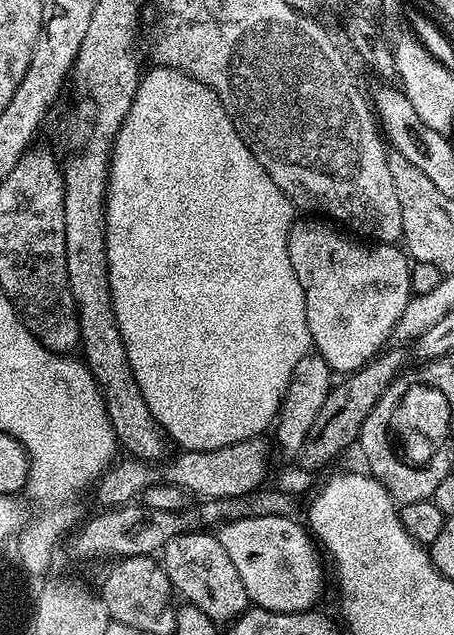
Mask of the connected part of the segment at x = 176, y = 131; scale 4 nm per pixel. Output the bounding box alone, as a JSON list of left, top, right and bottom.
[104,65,312,451]

